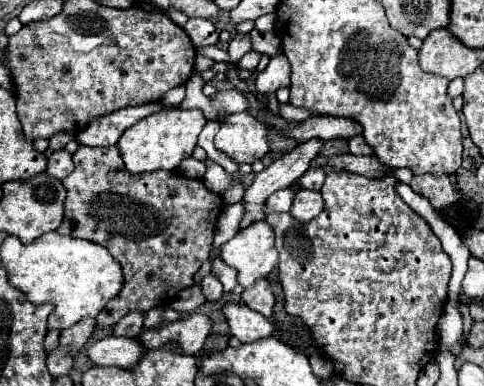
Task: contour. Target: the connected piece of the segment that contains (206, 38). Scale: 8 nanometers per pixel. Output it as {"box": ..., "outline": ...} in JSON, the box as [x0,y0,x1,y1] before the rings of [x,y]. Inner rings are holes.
{"box":[183,18,217,48],"outline":[[[189,18],[183,28],[185,28],[185,32],[191,38],[191,42],[197,48],[205,48],[205,46],[215,46],[217,44],[217,30],[215,30],[215,24],[209,22],[209,20]]]}

